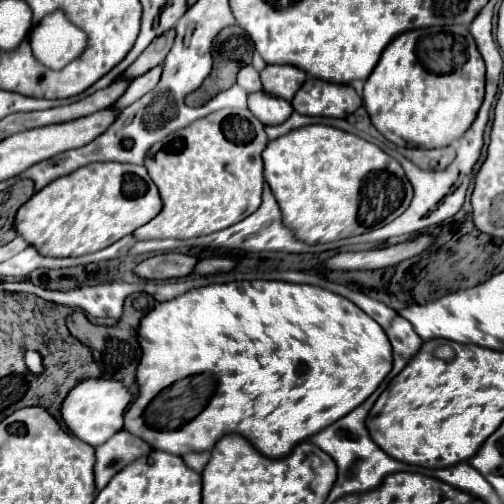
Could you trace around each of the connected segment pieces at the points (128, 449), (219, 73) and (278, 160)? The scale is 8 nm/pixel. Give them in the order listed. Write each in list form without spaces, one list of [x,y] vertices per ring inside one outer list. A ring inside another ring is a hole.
[[[127,430],[117,432],[113,438],[109,438],[105,444],[101,444],[95,454],[97,454],[97,462],[95,462],[95,488],[103,490],[107,486],[107,482],[119,472],[123,470],[129,462],[149,454],[151,448],[145,440],[129,434]]]
[[[239,26],[223,28],[213,42],[213,70],[205,82],[187,98],[191,104],[205,104],[219,92],[235,84],[235,76],[241,66],[249,64],[253,54],[251,38]]]
[[[323,124],[297,128],[269,142],[263,150],[263,162],[265,180],[281,206],[283,222],[303,242],[333,242],[369,232],[373,228],[381,228],[383,224],[389,224],[397,216],[401,216],[409,208],[413,198],[413,186],[407,180],[401,164],[393,156],[385,154],[373,142]]]

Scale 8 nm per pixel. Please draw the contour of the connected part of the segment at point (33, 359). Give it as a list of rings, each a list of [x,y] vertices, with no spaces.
[[[25,352],[25,364],[33,374],[41,374],[43,372],[43,360],[37,352]]]

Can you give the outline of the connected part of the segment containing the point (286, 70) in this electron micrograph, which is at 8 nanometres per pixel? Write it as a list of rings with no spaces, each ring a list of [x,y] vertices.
[[[289,64],[265,66],[261,70],[261,82],[263,82],[263,90],[267,94],[273,94],[273,96],[279,96],[285,100],[293,100],[295,92],[305,82],[305,72],[295,66],[289,66]]]

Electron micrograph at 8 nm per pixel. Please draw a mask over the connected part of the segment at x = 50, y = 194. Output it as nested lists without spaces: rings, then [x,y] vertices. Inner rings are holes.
[[[95,162],[61,176],[35,192],[15,218],[17,234],[23,236],[43,256],[65,258],[97,252],[121,236],[135,232],[161,212],[163,204],[157,186],[145,166]]]

